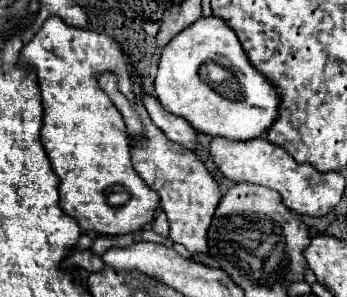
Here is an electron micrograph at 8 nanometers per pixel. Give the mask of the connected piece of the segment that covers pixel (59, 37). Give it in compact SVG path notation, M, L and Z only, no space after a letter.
M51 16L41 30L33 36L33 40L21 50L21 62L29 64L37 72L37 82L43 94L43 128L41 142L45 146L47 158L51 162L53 172L61 178L59 184L59 206L77 220L83 230L93 230L107 236L119 236L127 232L135 232L149 224L159 208L159 196L151 190L143 178L135 172L129 156L129 138L125 132L125 122L111 98L99 88L95 74L111 70L119 76L123 84L129 82L127 58L121 46L107 34L65 26L65 22L57 16Z

